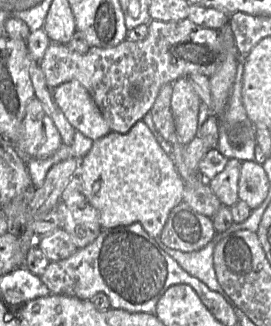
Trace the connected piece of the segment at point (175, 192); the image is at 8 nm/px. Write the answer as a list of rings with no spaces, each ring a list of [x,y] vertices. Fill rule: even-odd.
[[[138,121],[127,133],[110,132],[94,140],[89,152],[80,160],[76,175],[82,181],[87,202],[98,211],[102,228],[140,223],[159,245],[162,244],[158,236],[170,211],[183,201],[184,181],[144,121]]]

